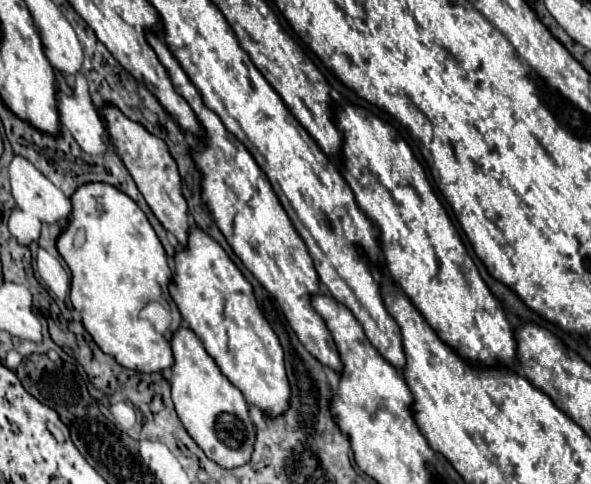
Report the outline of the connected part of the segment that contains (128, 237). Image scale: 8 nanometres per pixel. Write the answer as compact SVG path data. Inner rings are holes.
M87 182L87 186L79 186L75 194L71 194L71 218L67 228L57 238L57 250L65 264L71 270L71 302L73 308L81 314L85 330L93 336L95 344L105 352L115 356L115 360L131 370L139 372L161 372L163 368L173 366L173 354L169 346L169 336L155 332L155 328L139 320L139 310L147 302L161 302L171 312L171 332L181 326L181 314L167 294L167 284L171 280L171 268L165 258L165 250L151 228L143 210L127 198L115 186L107 186L105 182Z

